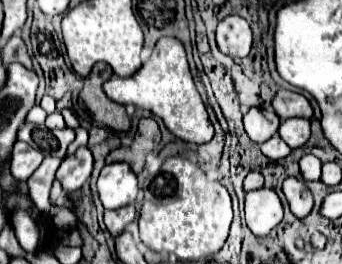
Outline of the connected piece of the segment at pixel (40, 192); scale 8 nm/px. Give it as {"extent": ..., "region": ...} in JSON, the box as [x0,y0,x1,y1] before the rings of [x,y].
{"extent":[26,155,62,215],"region":[[[52,155],[44,157],[42,165],[26,181],[30,187],[30,197],[36,203],[36,207],[42,211],[42,215],[48,215],[48,211],[50,211],[50,187],[52,187],[52,181],[56,177],[56,169],[58,169],[60,161],[62,159],[52,157]]]}

